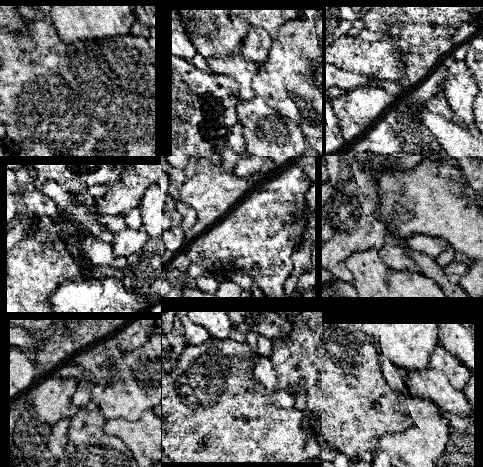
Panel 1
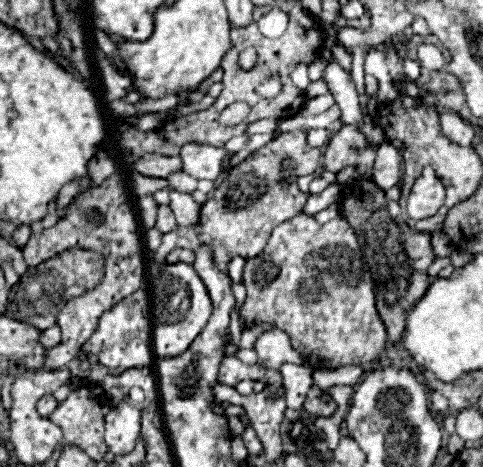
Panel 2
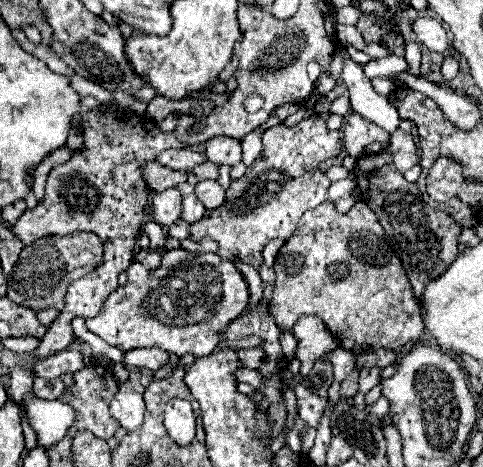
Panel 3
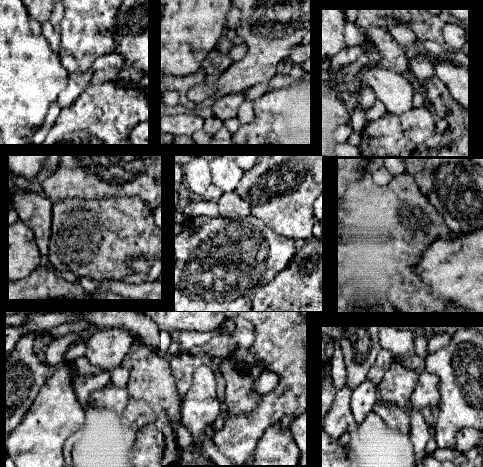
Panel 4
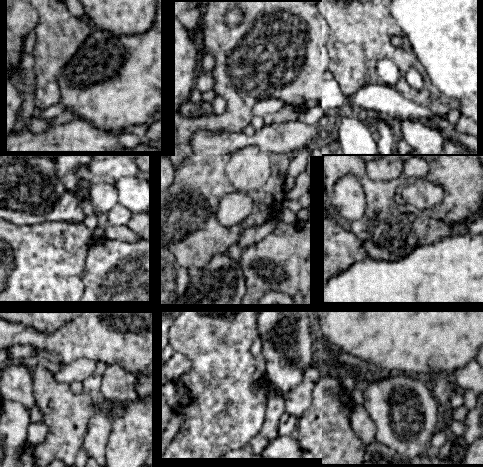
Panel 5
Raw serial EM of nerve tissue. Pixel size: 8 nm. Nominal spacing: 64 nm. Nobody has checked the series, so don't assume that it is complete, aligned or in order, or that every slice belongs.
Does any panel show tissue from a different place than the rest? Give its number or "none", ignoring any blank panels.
1

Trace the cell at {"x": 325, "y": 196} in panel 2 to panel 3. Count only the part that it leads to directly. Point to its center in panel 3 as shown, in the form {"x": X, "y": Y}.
{"x": 344, "y": 187}

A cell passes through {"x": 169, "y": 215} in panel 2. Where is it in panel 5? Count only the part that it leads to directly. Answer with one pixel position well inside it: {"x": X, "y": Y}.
{"x": 134, "y": 193}

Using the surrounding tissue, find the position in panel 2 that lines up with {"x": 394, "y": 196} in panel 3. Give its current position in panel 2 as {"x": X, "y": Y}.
{"x": 374, "y": 215}

